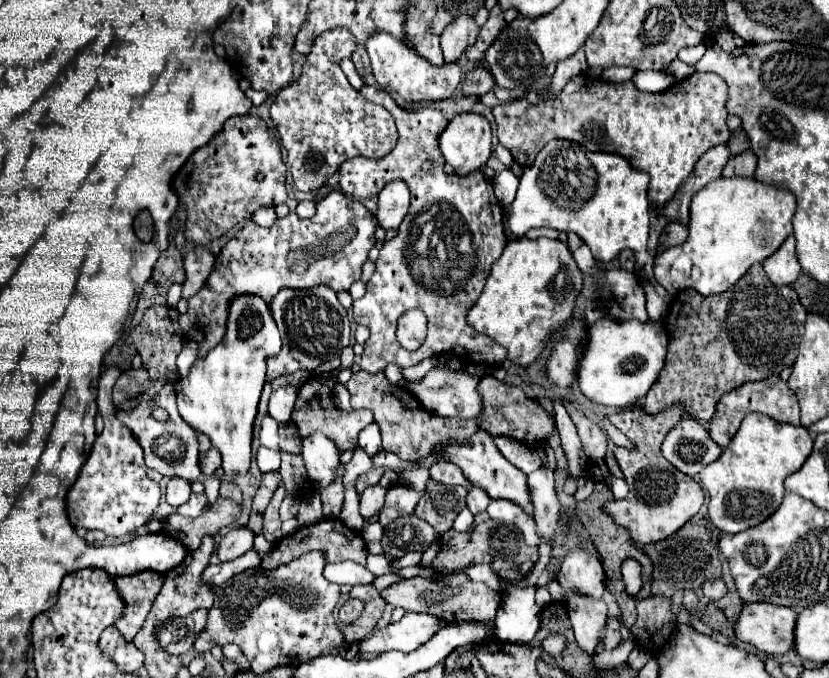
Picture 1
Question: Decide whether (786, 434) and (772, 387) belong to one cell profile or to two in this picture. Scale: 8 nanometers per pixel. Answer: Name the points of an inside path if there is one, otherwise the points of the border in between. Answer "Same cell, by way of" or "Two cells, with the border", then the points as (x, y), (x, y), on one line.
Two cells, with the border (723, 449), (732, 441), (736, 432), (740, 429), (742, 420), (748, 414), (765, 414), (772, 418), (772, 420), (776, 420), (776, 422), (800, 425)

